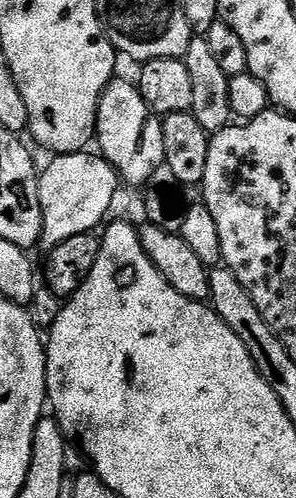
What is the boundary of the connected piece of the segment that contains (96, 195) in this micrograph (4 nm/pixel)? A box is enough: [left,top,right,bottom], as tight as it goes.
[38,153,122,251]

